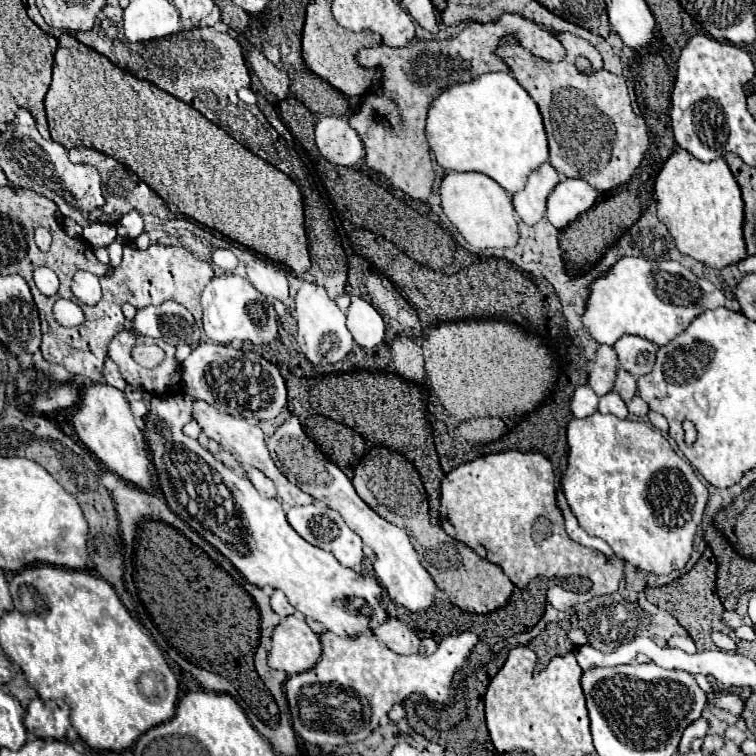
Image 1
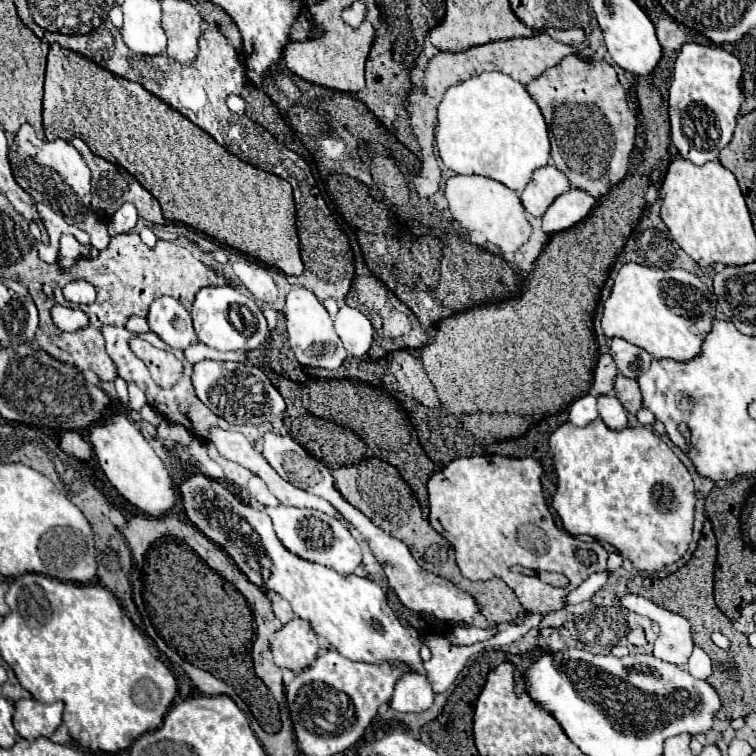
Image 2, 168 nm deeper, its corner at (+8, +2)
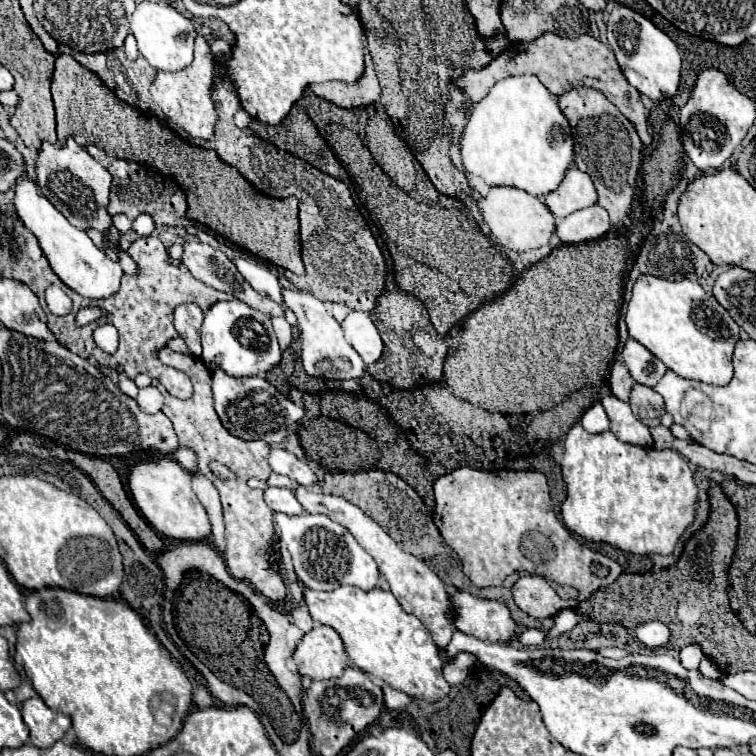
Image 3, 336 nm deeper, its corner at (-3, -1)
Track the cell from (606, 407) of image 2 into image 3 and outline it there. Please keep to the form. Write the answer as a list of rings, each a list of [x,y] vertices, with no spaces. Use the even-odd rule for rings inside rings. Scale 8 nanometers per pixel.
[[[605,395],[601,399],[609,419],[611,419],[611,433],[625,443],[639,445],[639,447],[653,447],[653,437],[649,429],[631,413],[629,403],[617,399],[615,395]]]

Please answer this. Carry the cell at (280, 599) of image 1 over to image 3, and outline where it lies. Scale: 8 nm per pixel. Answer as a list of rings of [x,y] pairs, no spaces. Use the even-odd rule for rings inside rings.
[[[295,607],[295,609],[291,611],[291,617],[293,617],[293,623],[295,623],[297,627],[301,627],[305,633],[311,631],[313,625],[315,625],[315,621],[311,619],[311,615],[309,615],[309,611],[307,611],[305,607]]]

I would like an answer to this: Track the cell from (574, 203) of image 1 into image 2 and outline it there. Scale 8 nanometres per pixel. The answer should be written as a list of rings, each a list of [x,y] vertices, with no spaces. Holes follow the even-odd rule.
[[[570,188],[568,192],[560,194],[544,212],[542,216],[542,230],[546,234],[554,234],[574,226],[576,222],[584,220],[588,212],[594,208],[596,198],[580,188]]]

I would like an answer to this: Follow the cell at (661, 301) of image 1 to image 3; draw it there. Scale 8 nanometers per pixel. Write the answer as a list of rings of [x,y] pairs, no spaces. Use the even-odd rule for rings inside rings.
[[[641,275],[633,287],[625,321],[629,335],[645,345],[679,377],[717,387],[723,387],[733,379],[735,371],[731,367],[731,355],[735,343],[741,339],[741,329],[699,283],[689,279],[667,281],[653,275]]]

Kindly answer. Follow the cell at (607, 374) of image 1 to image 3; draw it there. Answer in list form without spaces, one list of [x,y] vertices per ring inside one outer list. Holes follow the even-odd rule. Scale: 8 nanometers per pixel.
[[[617,359],[611,367],[611,375],[609,375],[609,387],[611,387],[611,393],[615,397],[619,397],[621,401],[627,401],[629,399],[629,393],[635,385],[635,379],[631,379],[627,367],[623,365],[621,359]]]

